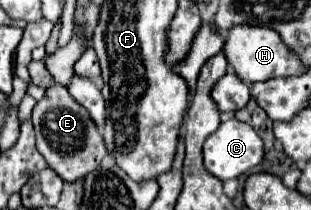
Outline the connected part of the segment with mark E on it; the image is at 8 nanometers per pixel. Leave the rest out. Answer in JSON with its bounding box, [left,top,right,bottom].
[32,84,106,182]

